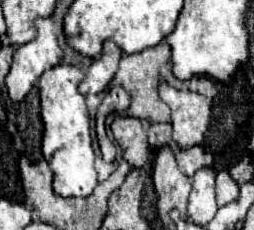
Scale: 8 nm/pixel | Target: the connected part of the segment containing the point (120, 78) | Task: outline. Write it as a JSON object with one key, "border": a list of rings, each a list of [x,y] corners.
{"border":[[[161,41],[155,47],[143,49],[139,53],[133,55],[123,55],[119,61],[119,71],[115,75],[115,81],[111,81],[111,85],[119,85],[123,87],[129,97],[131,97],[131,105],[125,111],[125,115],[129,117],[139,117],[139,119],[147,119],[151,123],[169,123],[171,121],[171,111],[169,107],[159,99],[157,95],[157,85],[159,85],[159,67],[163,63],[169,61],[169,45],[165,41]]]}

